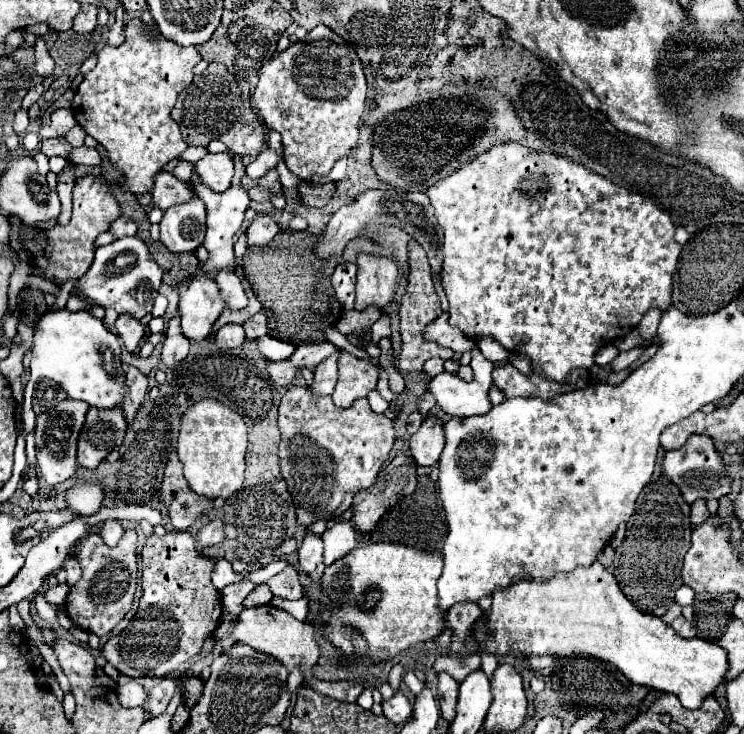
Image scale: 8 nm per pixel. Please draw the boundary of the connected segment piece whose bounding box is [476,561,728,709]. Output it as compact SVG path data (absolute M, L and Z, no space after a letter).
M592 563L590 567L580 567L572 573L558 573L556 577L548 579L548 581L536 581L536 579L530 579L530 581L520 581L520 583L514 583L506 589L498 589L494 595L492 595L492 611L490 611L490 619L488 619L488 629L486 629L486 623L484 623L484 617L476 623L476 637L480 637L480 645L478 645L478 651L482 645L488 645L488 649L494 653L494 655L506 655L506 653L514 653L516 657L530 657L530 655L544 655L544 653L550 653L550 655L558 655L558 657L572 657L572 655L582 655L582 657L596 657L596 659L602 659L610 665L614 665L616 669L620 669L620 673L624 673L630 681L638 683L638 685L646 685L646 687L652 687L652 689L660 689L660 691L666 691L666 693L674 693L680 703L686 707L686 709L700 709L704 699L714 695L716 687L720 683L726 681L726 671L728 671L728 655L722 647L718 647L716 643L710 643L710 641L704 641L704 639L686 639L686 637L680 637L676 635L676 631L666 625L660 617L654 617L654 615L646 615L642 611L638 611L628 599L626 595L622 593L622 589L618 587L618 581L616 577L602 565L602 563Z

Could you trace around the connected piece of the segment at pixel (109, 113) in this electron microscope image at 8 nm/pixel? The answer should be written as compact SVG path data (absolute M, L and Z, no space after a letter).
M138 19L130 21L126 25L126 43L120 47L104 47L98 53L98 65L90 73L86 73L72 101L76 121L90 137L104 145L112 165L124 175L122 187L132 193L150 193L152 177L188 147L186 141L182 141L180 127L170 117L170 111L174 109L180 91L192 83L192 67L200 61L200 53L196 47L182 47L164 37L150 39L142 27L144 25Z

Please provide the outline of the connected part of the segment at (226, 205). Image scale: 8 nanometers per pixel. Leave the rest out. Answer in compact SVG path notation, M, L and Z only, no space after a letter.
M192 171L190 179L188 179L188 185L192 187L192 191L206 203L206 239L204 239L204 247L210 251L210 259L202 265L202 271L204 275L208 275L210 279L214 279L214 275L220 271L220 269L232 269L236 267L236 261L234 261L234 253L232 253L232 245L234 245L234 233L240 229L242 221L244 221L244 211L248 209L250 205L250 197L248 197L248 191L244 189L242 183L238 185L232 185L230 189L226 189L224 193L216 193L212 191L208 185L204 185L198 177L196 171Z

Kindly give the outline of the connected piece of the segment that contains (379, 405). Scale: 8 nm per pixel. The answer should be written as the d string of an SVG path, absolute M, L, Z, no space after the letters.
M377 390L368 393L366 399L370 401L370 407L372 407L372 411L376 411L376 413L384 413L384 411L388 409L388 401L384 401L384 397L382 397Z

